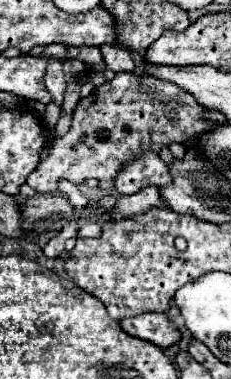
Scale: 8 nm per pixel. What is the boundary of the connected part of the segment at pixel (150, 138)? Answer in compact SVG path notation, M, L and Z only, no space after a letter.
M116 72L114 80L106 80L104 86L100 84L90 96L82 98L76 104L68 134L64 134L60 140L56 140L52 144L48 158L28 176L26 184L38 192L42 192L42 190L54 192L58 180L66 178L66 174L68 174L68 180L74 184L80 184L88 178L116 180L116 176L124 170L124 166L128 166L136 158L144 156L148 150L154 154L160 154L162 148L168 148L172 142L186 144L192 136L206 132L212 126L212 122L204 120L204 110L206 108L202 104L198 104L190 92L182 90L174 82L158 80L150 74Z

